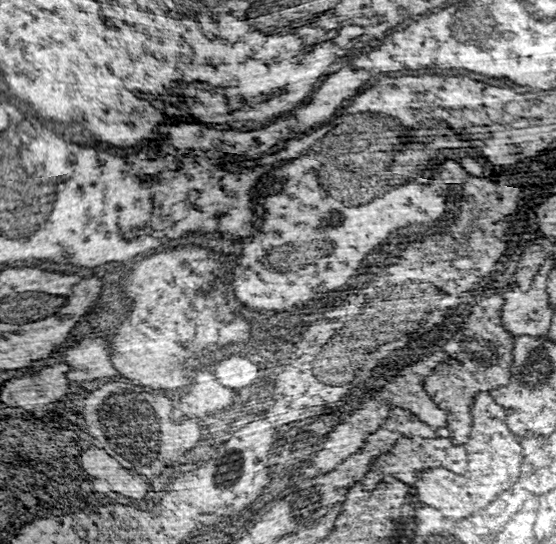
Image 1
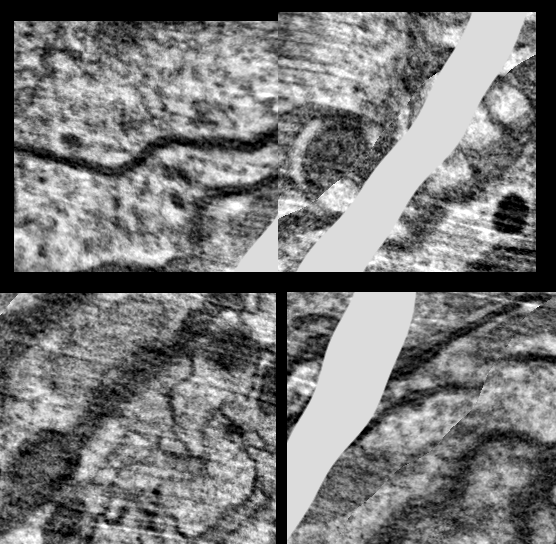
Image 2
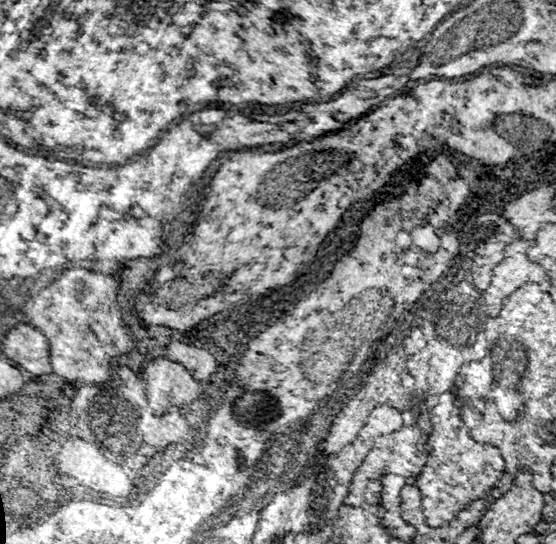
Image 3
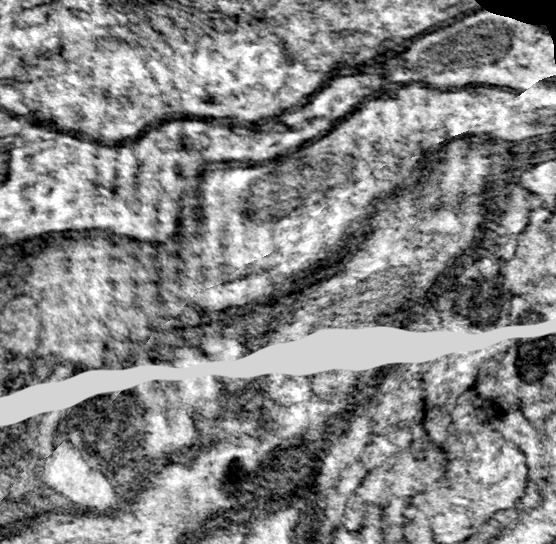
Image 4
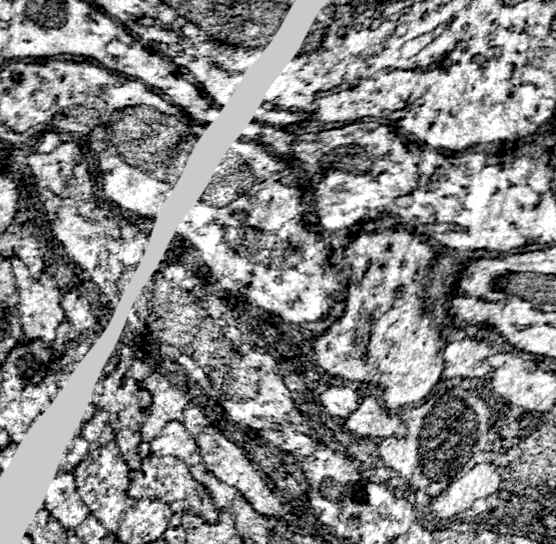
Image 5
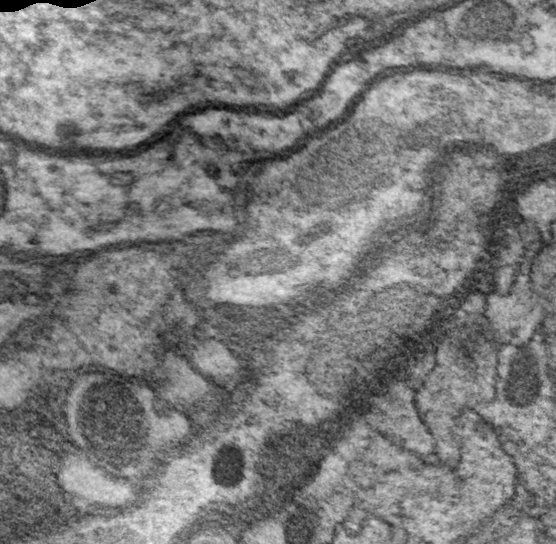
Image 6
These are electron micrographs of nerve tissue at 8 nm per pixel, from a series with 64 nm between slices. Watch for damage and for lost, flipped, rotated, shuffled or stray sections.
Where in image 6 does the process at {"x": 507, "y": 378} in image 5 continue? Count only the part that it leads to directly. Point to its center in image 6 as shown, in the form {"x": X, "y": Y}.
{"x": 2, "y": 384}

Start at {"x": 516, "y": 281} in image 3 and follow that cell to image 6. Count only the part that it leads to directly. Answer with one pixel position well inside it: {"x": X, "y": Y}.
{"x": 514, "y": 318}

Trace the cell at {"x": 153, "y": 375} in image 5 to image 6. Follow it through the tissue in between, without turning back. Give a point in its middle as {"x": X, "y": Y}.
{"x": 406, "y": 426}

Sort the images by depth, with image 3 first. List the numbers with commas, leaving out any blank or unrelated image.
3, 4, 2, 6, 1, 5

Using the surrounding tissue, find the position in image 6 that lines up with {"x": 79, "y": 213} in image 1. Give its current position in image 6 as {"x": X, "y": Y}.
{"x": 36, "y": 207}

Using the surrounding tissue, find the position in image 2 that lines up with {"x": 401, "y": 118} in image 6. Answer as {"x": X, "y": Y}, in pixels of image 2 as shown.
{"x": 415, "y": 438}

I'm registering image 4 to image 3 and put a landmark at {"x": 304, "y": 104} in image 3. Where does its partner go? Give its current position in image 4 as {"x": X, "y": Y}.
{"x": 280, "y": 111}

